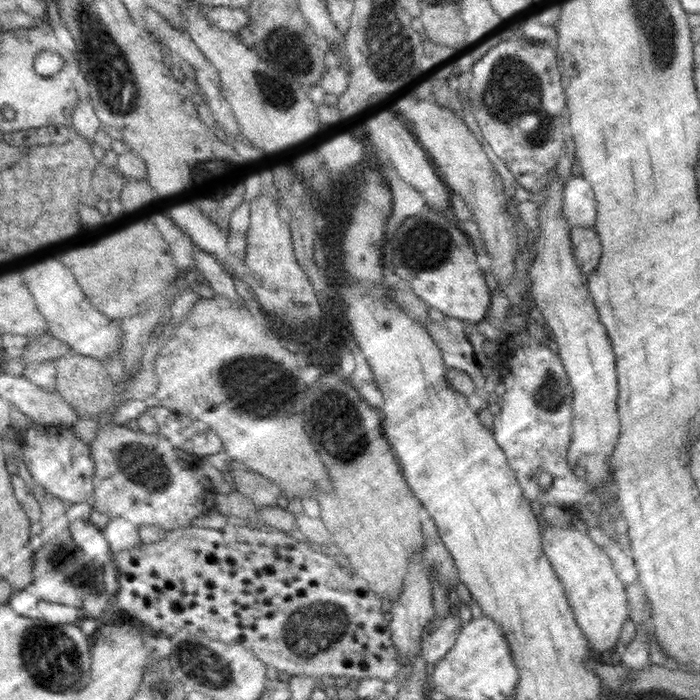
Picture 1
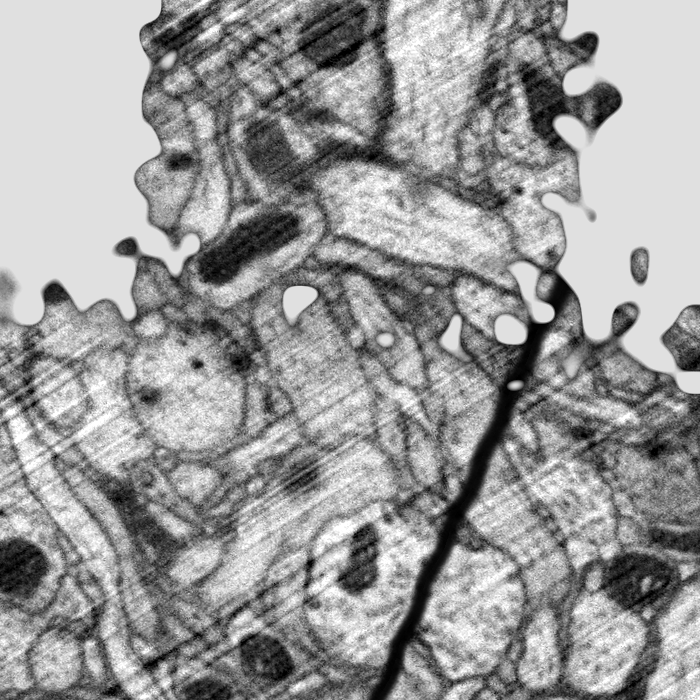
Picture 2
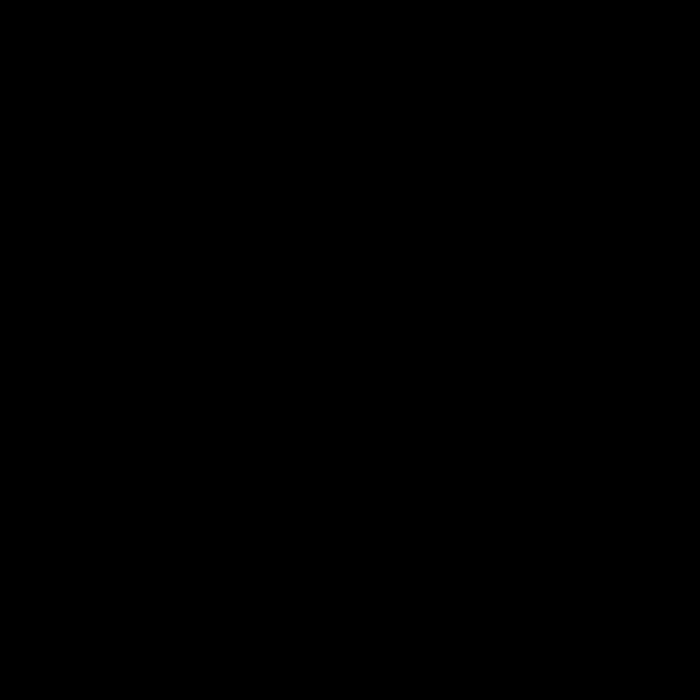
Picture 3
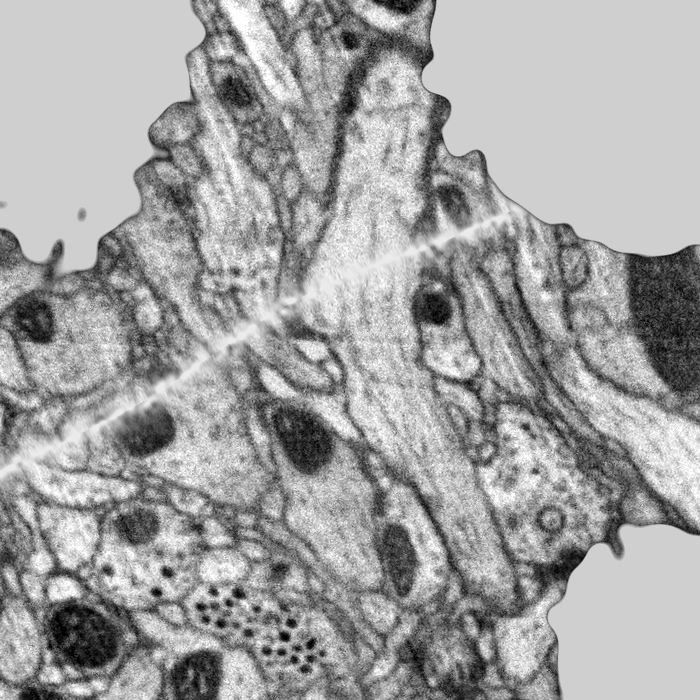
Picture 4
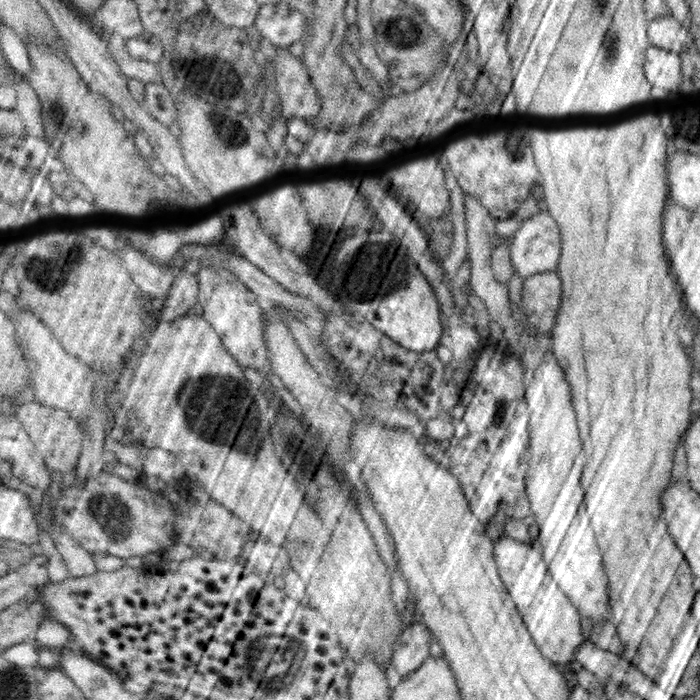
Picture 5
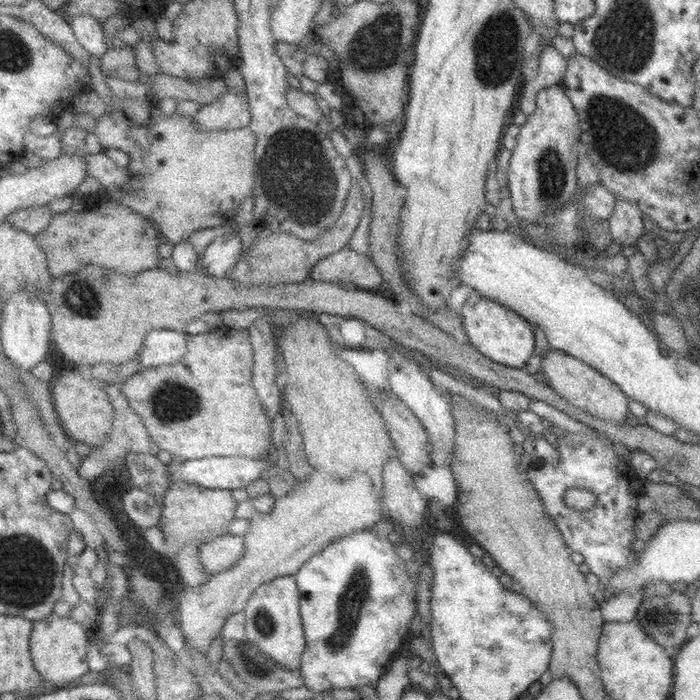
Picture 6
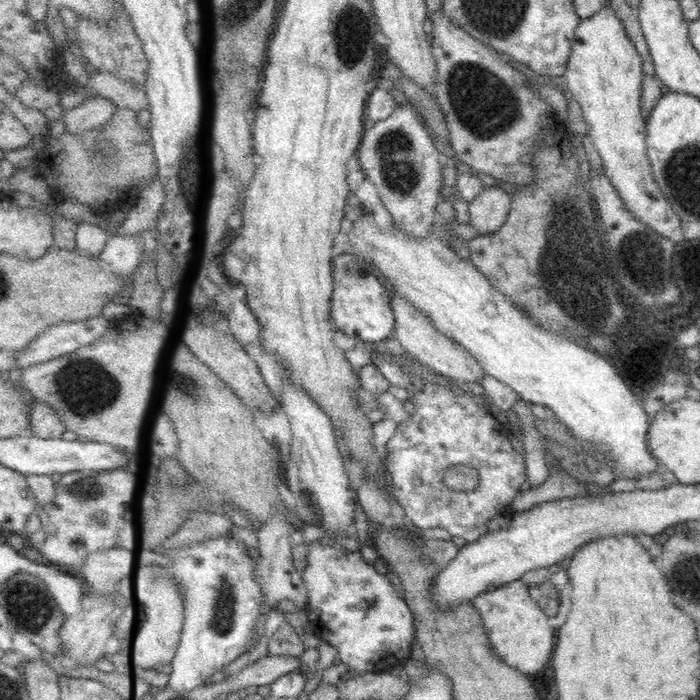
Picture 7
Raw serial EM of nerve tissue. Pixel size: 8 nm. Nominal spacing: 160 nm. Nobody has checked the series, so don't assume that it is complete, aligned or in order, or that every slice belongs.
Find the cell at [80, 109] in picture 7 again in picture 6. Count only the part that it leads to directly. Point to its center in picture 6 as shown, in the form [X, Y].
[230, 112]

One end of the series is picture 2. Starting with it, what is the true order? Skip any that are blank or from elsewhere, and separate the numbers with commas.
2, 6, 7, 4, 1, 5

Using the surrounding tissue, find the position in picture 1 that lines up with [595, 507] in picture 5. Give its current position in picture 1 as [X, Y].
[635, 479]

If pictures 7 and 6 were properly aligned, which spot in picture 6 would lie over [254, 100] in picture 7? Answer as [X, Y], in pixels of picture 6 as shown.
[397, 122]

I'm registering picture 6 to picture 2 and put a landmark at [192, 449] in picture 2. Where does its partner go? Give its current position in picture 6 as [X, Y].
[199, 458]

